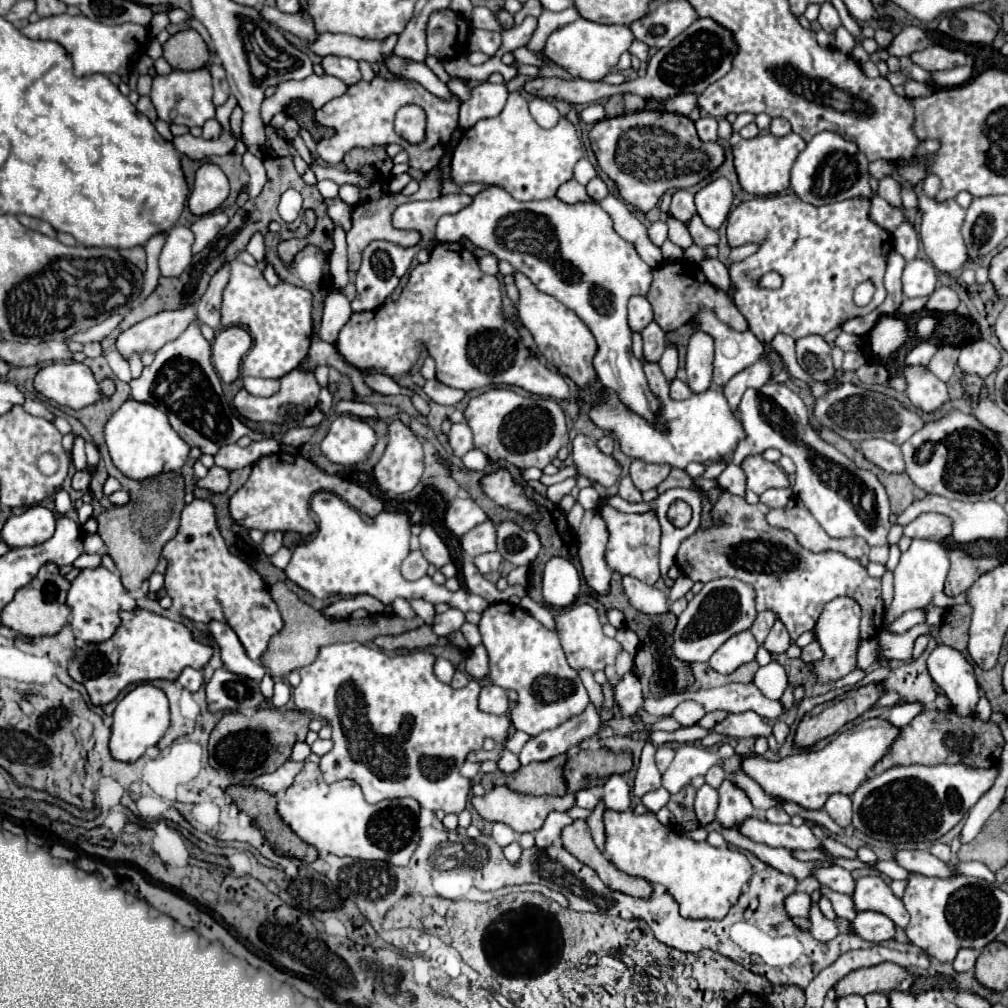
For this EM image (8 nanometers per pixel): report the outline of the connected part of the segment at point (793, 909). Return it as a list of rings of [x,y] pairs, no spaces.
[[[792,893],[786,899],[786,911],[791,917],[809,918],[810,905],[810,895],[806,893]]]

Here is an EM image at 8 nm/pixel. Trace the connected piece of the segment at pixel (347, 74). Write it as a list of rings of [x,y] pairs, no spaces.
[[[336,55],[322,57],[322,67],[324,67],[324,73],[342,79],[346,85],[356,85],[356,81],[362,79],[358,63],[350,57],[336,57]]]

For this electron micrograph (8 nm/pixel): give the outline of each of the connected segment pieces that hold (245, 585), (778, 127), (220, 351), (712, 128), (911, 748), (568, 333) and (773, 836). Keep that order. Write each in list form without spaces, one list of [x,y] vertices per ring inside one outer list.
[[[194,499],[184,507],[178,533],[164,545],[162,557],[168,561],[164,589],[172,597],[172,605],[194,623],[224,621],[236,631],[246,653],[260,663],[268,651],[268,641],[284,627],[284,619],[276,601],[272,601],[264,577],[252,565],[230,553],[216,529],[214,505],[210,501]]]
[[[782,117],[772,119],[772,125],[770,125],[770,133],[772,133],[772,135],[776,135],[776,137],[784,137],[784,135],[788,135],[790,131],[792,131],[792,129],[790,129],[788,121],[784,121]]]
[[[232,327],[232,329],[222,329],[214,343],[212,343],[212,363],[220,379],[225,383],[232,383],[239,377],[239,368],[242,357],[248,352],[252,345],[252,337],[244,333],[244,327]]]
[[[702,117],[696,121],[696,131],[702,141],[716,141],[718,139],[718,121],[714,117]]]
[[[954,709],[948,711],[922,711],[910,725],[902,727],[898,739],[890,747],[888,755],[880,759],[874,773],[882,773],[896,765],[940,765],[940,763],[964,763],[970,767],[996,767],[1000,763],[1004,737],[994,723],[984,723],[976,715],[960,717]]]
[[[514,271],[512,275],[514,275],[516,287],[520,291],[518,317],[524,323],[524,327],[532,333],[532,337],[534,337],[538,349],[542,351],[542,355],[562,375],[576,381],[578,387],[582,387],[582,389],[592,387],[592,383],[596,379],[596,371],[592,367],[592,357],[596,353],[596,339],[590,333],[590,329],[584,325],[584,321],[580,321],[580,317],[576,317],[576,313],[572,313],[572,309],[562,305],[556,297],[538,291],[524,273]]]
[[[748,817],[748,821],[740,823],[740,833],[750,837],[752,841],[766,843],[770,847],[784,847],[792,849],[814,849],[820,847],[820,841],[814,837],[810,825],[774,825],[770,821],[762,821],[758,817]]]

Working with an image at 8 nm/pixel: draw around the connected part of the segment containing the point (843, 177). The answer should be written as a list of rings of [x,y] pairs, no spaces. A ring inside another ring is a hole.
[[[822,131],[806,143],[806,149],[798,155],[792,167],[790,183],[794,193],[802,201],[816,207],[844,201],[856,195],[868,199],[872,197],[872,189],[868,185],[868,159],[864,157],[864,153],[860,153],[860,149],[856,149],[856,143],[832,131]]]

